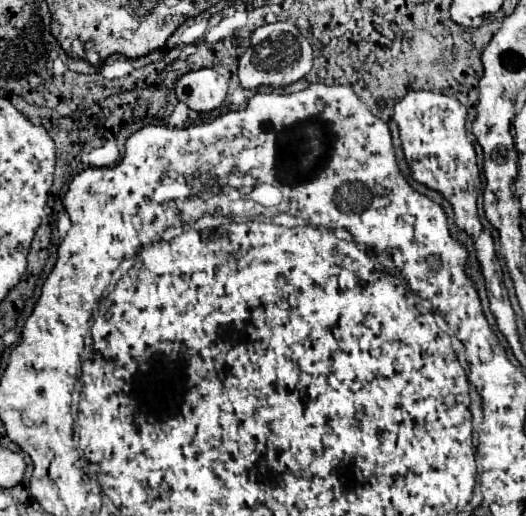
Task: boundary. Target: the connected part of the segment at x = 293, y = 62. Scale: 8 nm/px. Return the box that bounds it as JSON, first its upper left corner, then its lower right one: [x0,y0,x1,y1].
[238,22,312,88]

